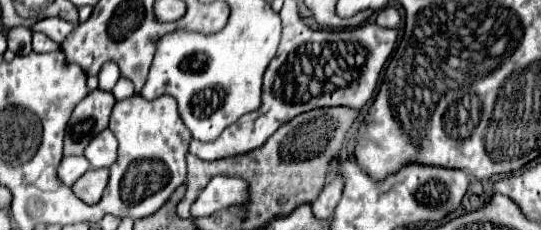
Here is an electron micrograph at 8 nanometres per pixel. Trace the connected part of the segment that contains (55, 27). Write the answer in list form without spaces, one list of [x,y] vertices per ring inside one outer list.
[[[49,17],[49,19],[43,19],[43,21],[39,21],[39,23],[33,25],[33,31],[43,31],[49,39],[53,39],[53,41],[59,43],[59,45],[63,43],[63,39],[65,39],[73,29],[75,29],[73,23],[67,23],[67,21],[59,19],[59,17]]]

